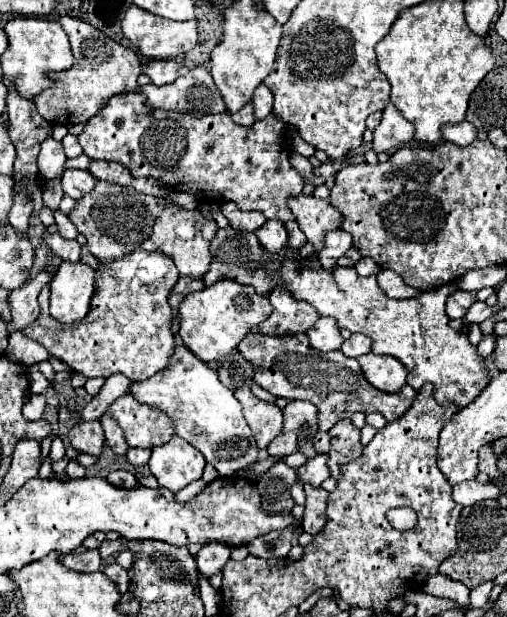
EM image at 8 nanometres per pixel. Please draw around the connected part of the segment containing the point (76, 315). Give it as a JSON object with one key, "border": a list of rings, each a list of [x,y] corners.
{"border":[[[63,261],[51,281],[51,317],[59,323],[81,321],[95,295],[95,269],[85,263]]]}

